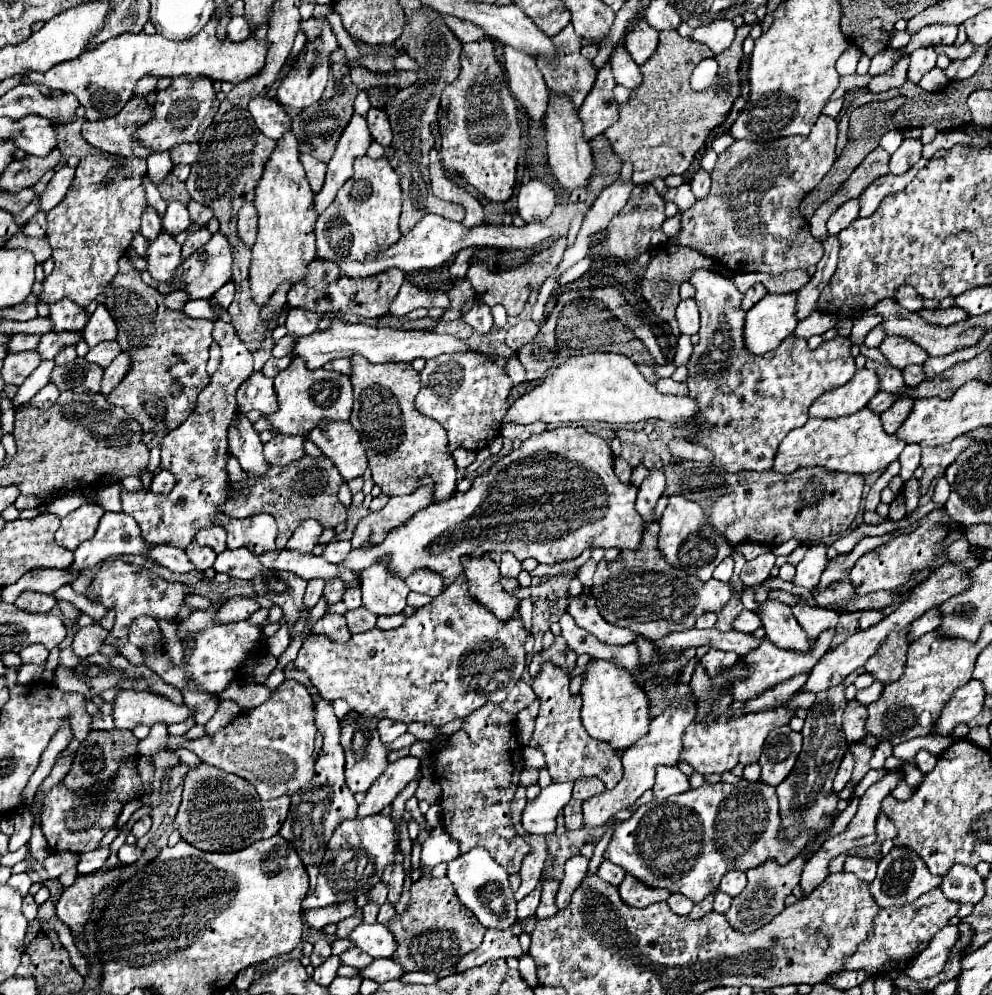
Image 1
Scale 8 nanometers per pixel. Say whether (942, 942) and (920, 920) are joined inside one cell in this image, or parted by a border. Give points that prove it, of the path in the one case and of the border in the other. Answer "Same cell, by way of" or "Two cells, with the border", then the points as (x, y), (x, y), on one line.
Two cells, with the border (904, 968), (905, 965), (912, 961), (912, 958), (917, 956), (919, 951), (926, 949), (930, 940), (944, 926), (948, 925)

